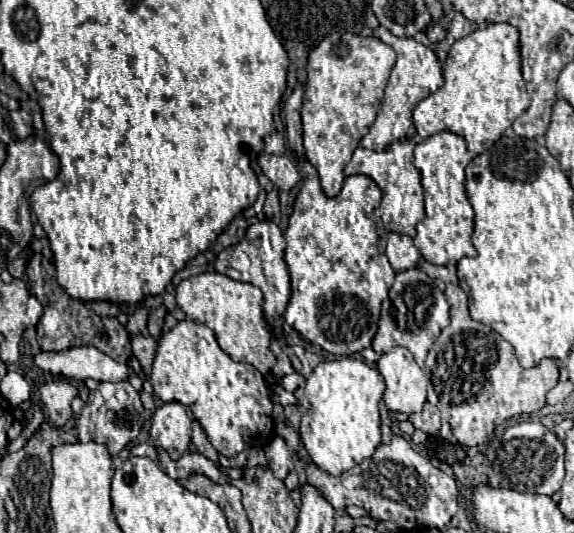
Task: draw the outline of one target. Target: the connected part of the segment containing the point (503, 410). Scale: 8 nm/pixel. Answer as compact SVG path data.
M436 267L436 269L438 271L434 271L434 275L446 283L446 299L450 303L450 325L446 329L442 329L440 337L434 341L434 345L426 357L426 365L432 373L432 385L440 399L438 409L440 409L442 417L448 417L448 423L452 427L456 441L464 447L482 445L486 441L486 435L490 435L496 429L496 425L500 425L502 421L506 421L514 415L520 415L520 413L538 411L546 405L546 393L558 383L558 365L554 359L542 359L536 367L522 369L516 359L514 347L508 341L504 341L496 331L492 331L490 327L486 327L470 317L468 297L458 285L456 271L450 267Z

